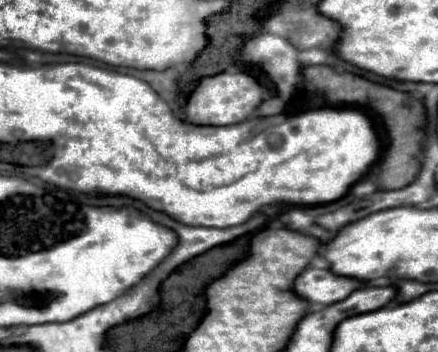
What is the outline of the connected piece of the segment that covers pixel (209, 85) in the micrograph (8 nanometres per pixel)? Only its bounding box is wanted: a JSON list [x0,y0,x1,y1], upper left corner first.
[186,71,262,125]

